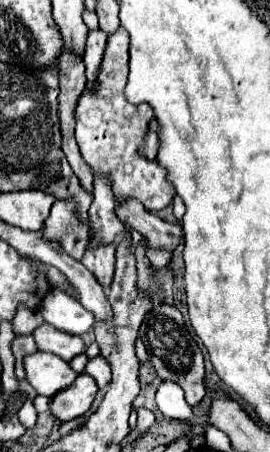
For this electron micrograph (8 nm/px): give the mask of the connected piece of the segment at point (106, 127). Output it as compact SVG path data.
M119 27L119 31L107 39L107 49L99 71L99 89L85 91L77 105L75 137L83 159L91 167L97 167L99 171L105 171L113 177L113 193L119 199L119 203L127 199L137 199L143 203L147 211L159 211L173 201L175 187L169 183L165 167L161 167L155 161L149 161L139 153L139 147L145 143L149 131L149 121L155 115L153 107L149 107L147 103L133 105L125 99L127 59L129 35L125 33L125 29Z

